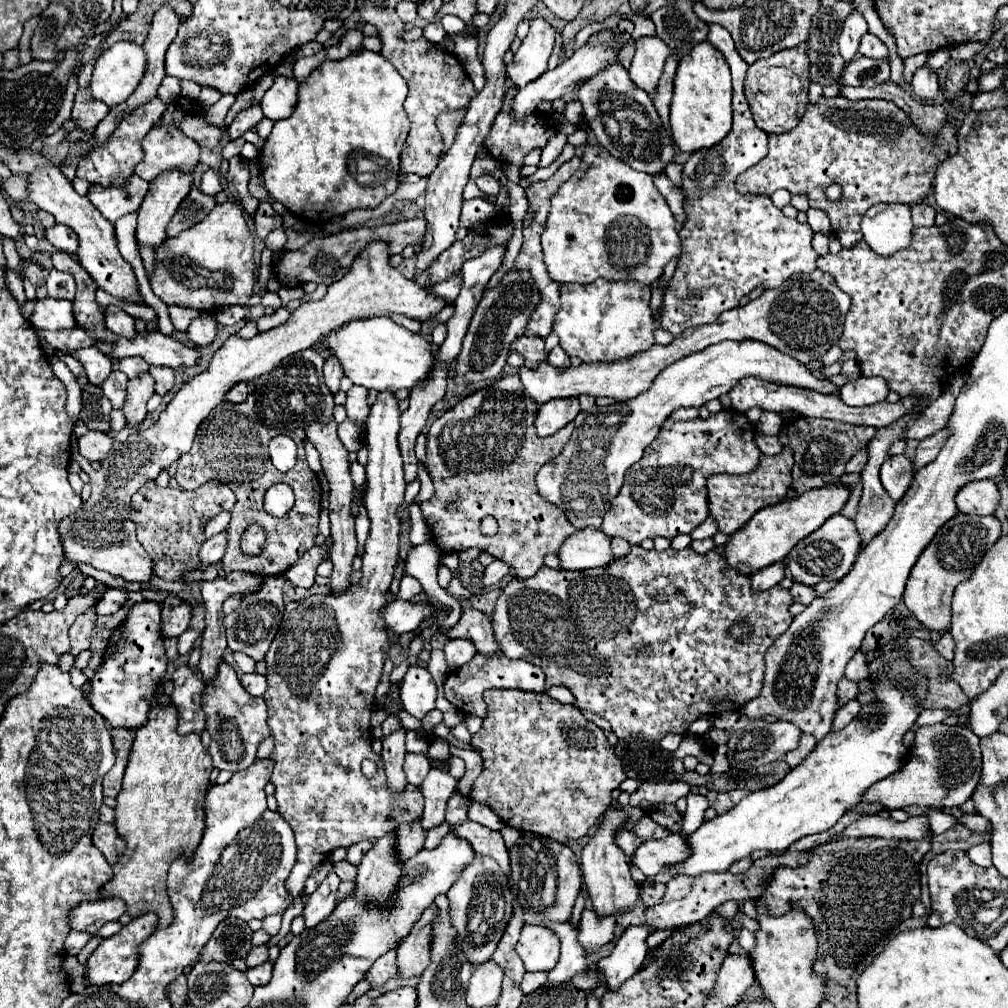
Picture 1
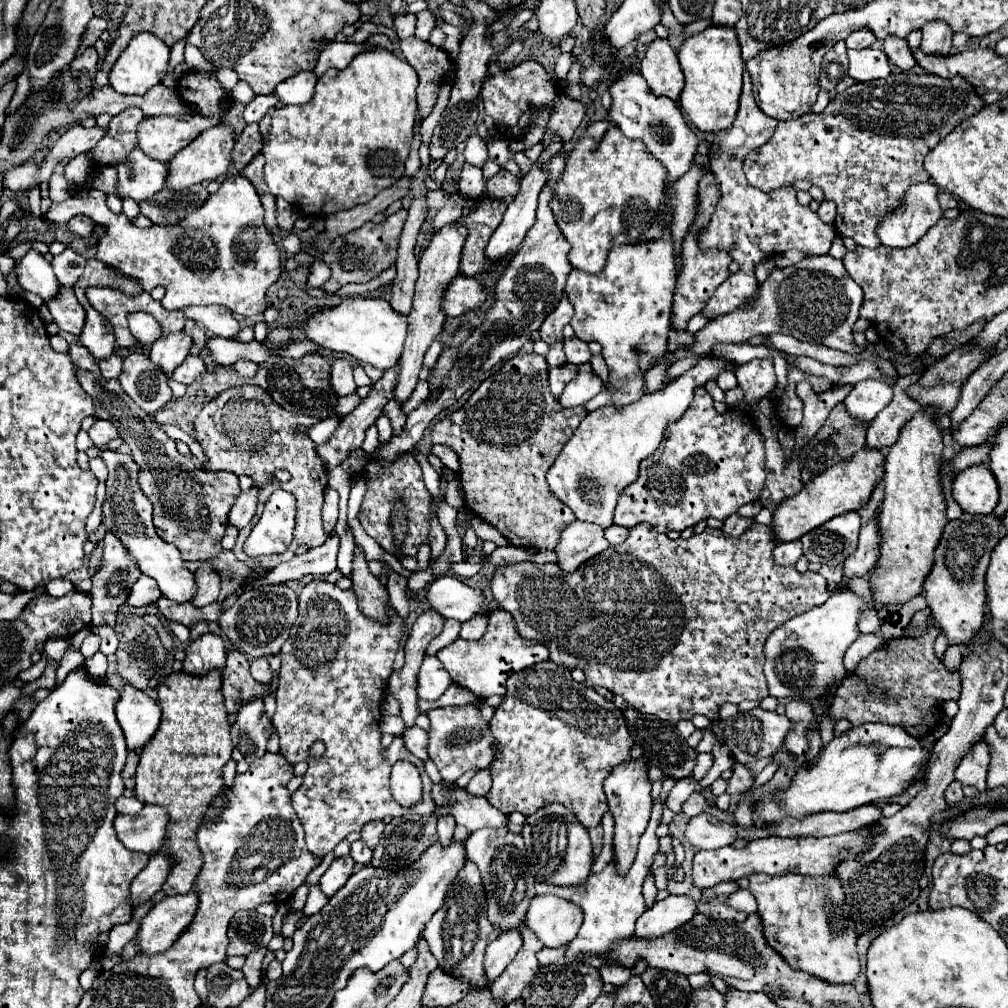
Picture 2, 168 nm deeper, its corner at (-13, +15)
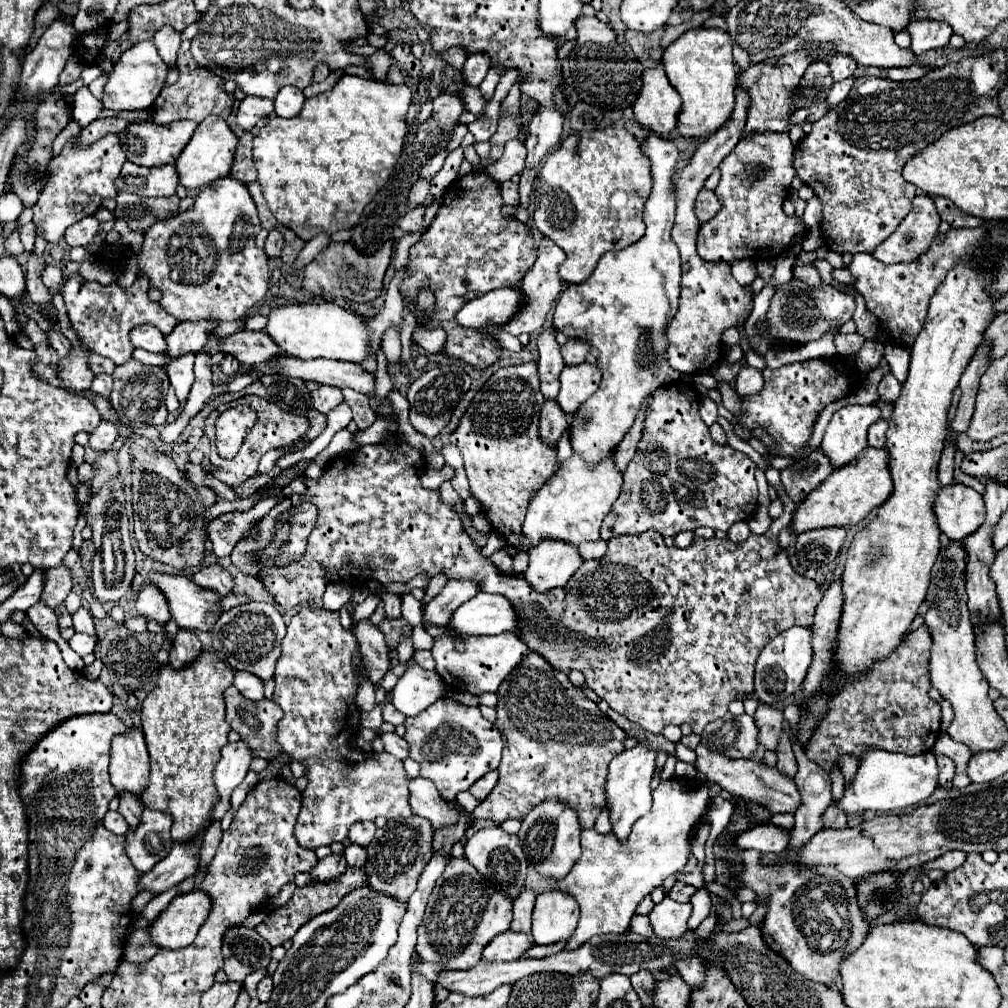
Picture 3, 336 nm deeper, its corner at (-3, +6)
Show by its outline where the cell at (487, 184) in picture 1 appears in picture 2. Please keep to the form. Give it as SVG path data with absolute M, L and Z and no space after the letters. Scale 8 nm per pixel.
M500 169L488 183L486 183L486 193L494 199L504 199L506 195L516 195L520 189L518 177L514 177L510 171Z

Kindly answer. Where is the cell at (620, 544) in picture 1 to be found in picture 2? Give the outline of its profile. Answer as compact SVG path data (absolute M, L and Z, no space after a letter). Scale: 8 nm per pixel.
M612 525L606 529L604 537L610 541L610 545L618 545L618 543L624 543L624 539L628 537L628 529L620 525Z

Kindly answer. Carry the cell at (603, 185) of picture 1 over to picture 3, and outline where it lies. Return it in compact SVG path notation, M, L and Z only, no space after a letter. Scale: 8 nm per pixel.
M610 126L592 132L574 132L560 142L558 150L552 150L538 170L530 196L530 212L534 226L564 252L566 260L560 264L560 278L568 284L584 282L602 254L610 250L622 250L644 236L644 204L652 192L650 160L640 148L638 138L622 126Z

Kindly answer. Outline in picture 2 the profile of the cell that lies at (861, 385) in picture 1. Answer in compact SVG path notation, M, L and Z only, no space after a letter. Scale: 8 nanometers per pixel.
M864 379L844 399L846 409L862 421L872 421L892 401L892 387L880 379Z

